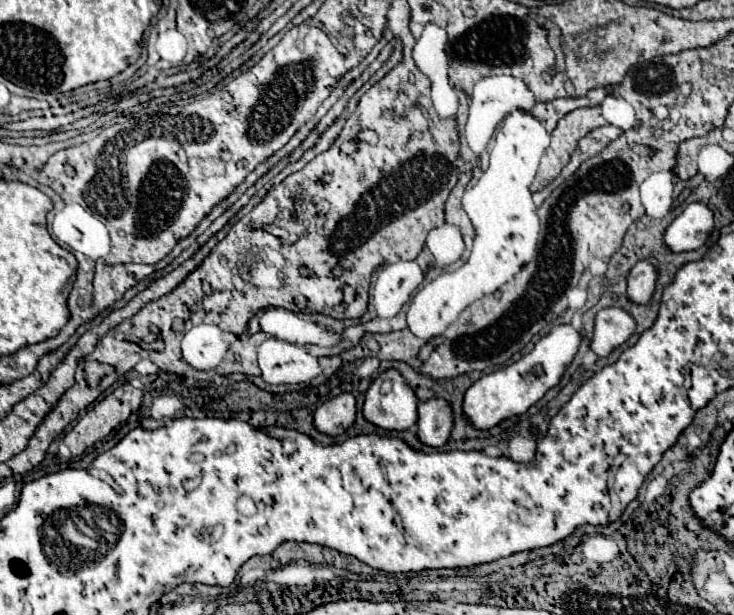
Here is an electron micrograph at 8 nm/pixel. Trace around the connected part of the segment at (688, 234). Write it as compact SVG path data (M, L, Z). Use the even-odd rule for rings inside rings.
M690 203L664 233L664 241L672 251L692 251L706 243L714 229L714 213L704 203Z

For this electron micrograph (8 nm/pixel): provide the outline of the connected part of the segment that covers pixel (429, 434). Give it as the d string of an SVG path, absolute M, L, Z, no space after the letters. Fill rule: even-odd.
M428 399L418 405L418 437L430 447L442 447L454 427L452 407L446 399Z

